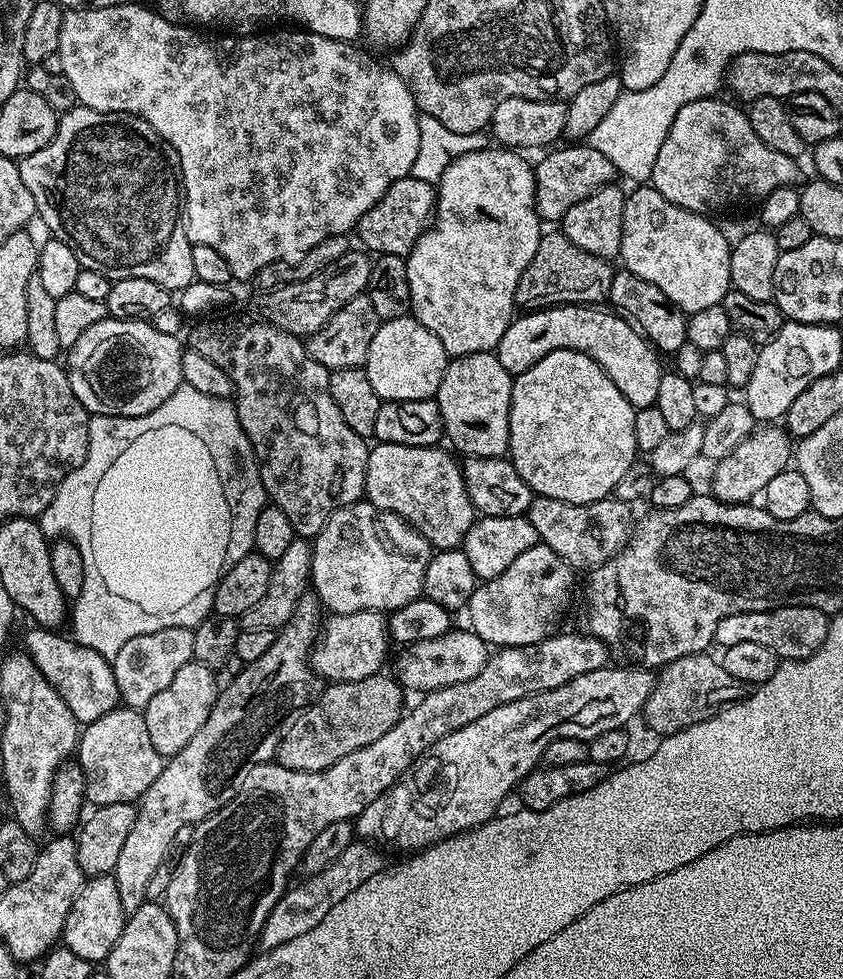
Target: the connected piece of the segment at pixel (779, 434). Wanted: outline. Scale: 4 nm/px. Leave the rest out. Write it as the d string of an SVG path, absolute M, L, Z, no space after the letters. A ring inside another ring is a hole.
M760 426L738 445L726 458L715 461L712 472L711 495L723 504L747 504L763 493L767 483L789 467L794 456L794 444L780 426ZM792 443L792 444L791 444ZM756 496L756 497L752 497Z

